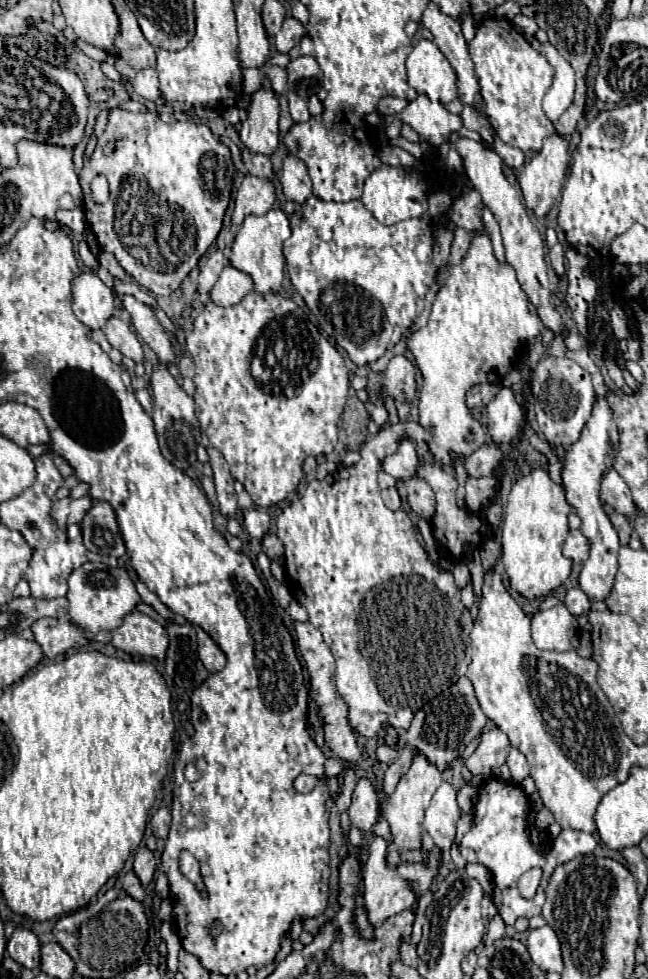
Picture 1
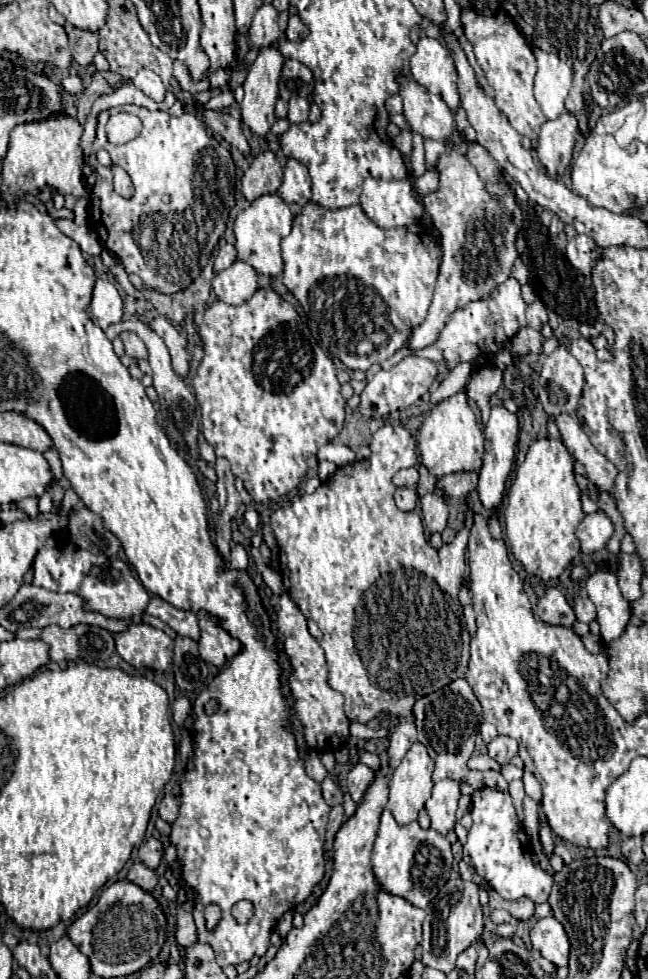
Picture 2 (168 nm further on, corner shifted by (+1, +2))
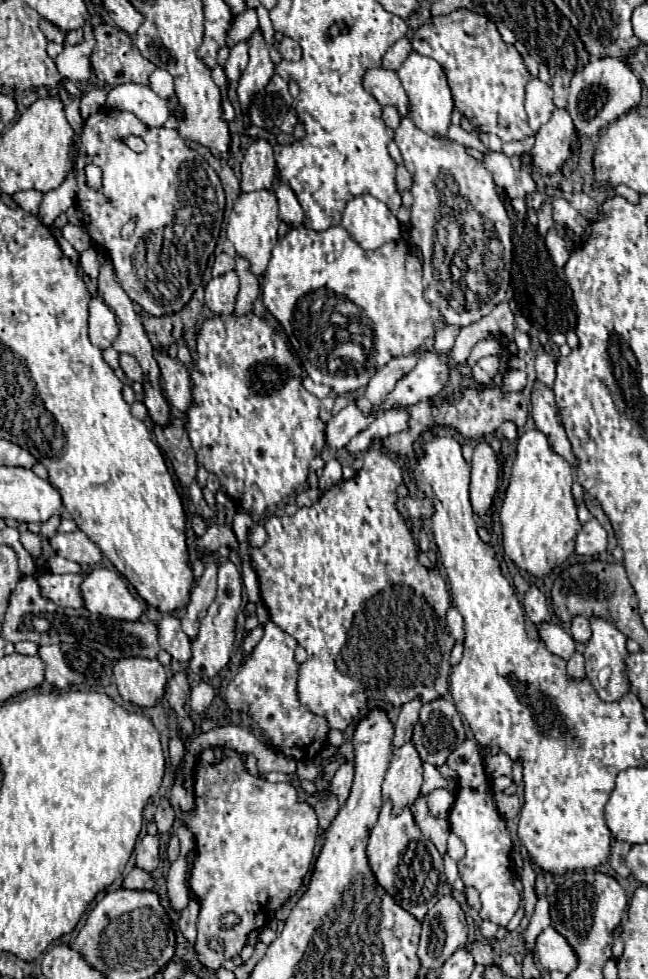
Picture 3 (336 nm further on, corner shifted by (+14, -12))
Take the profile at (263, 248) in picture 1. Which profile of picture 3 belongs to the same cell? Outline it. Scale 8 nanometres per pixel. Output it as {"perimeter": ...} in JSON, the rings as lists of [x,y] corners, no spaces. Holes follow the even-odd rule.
{"perimeter":[[[261,189],[261,191],[251,191],[251,193],[241,193],[239,199],[235,201],[235,209],[229,215],[229,225],[227,225],[227,237],[235,245],[237,253],[245,257],[251,263],[251,271],[255,275],[263,275],[271,251],[277,245],[277,227],[279,227],[279,217],[277,217],[277,197],[271,189]]]}

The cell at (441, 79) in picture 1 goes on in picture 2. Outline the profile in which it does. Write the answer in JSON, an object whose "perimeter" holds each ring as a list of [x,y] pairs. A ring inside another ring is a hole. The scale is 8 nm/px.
{"perimeter":[[[420,37],[416,53],[410,59],[410,71],[418,85],[426,87],[434,95],[440,95],[452,111],[460,105],[456,91],[458,73],[454,69],[452,55],[438,39]]]}

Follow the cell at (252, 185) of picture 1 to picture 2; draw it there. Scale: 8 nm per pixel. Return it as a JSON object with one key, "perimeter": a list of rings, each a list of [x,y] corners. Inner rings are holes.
{"perimeter":[[[272,151],[258,155],[242,177],[242,193],[252,203],[262,195],[276,193],[282,185],[282,165]]]}

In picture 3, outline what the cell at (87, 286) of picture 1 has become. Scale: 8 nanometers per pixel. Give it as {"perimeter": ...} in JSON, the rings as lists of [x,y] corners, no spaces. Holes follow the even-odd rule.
{"perimeter":[[[91,299],[89,301],[89,339],[99,349],[111,347],[111,343],[117,339],[119,327],[115,313],[103,303],[103,299]]]}

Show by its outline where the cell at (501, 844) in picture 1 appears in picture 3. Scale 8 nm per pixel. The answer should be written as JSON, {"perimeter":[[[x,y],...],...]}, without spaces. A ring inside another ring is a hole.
{"perimeter":[[[465,739],[457,749],[447,757],[447,765],[459,775],[455,805],[449,815],[451,831],[465,843],[467,855],[459,861],[459,875],[465,885],[471,885],[479,891],[481,897],[481,919],[489,919],[499,927],[505,927],[515,911],[519,909],[521,897],[513,885],[513,867],[511,867],[511,837],[505,825],[505,819],[499,815],[493,805],[493,787],[485,775],[483,757],[475,739]],[[457,757],[465,757],[465,763],[457,763]]]}

